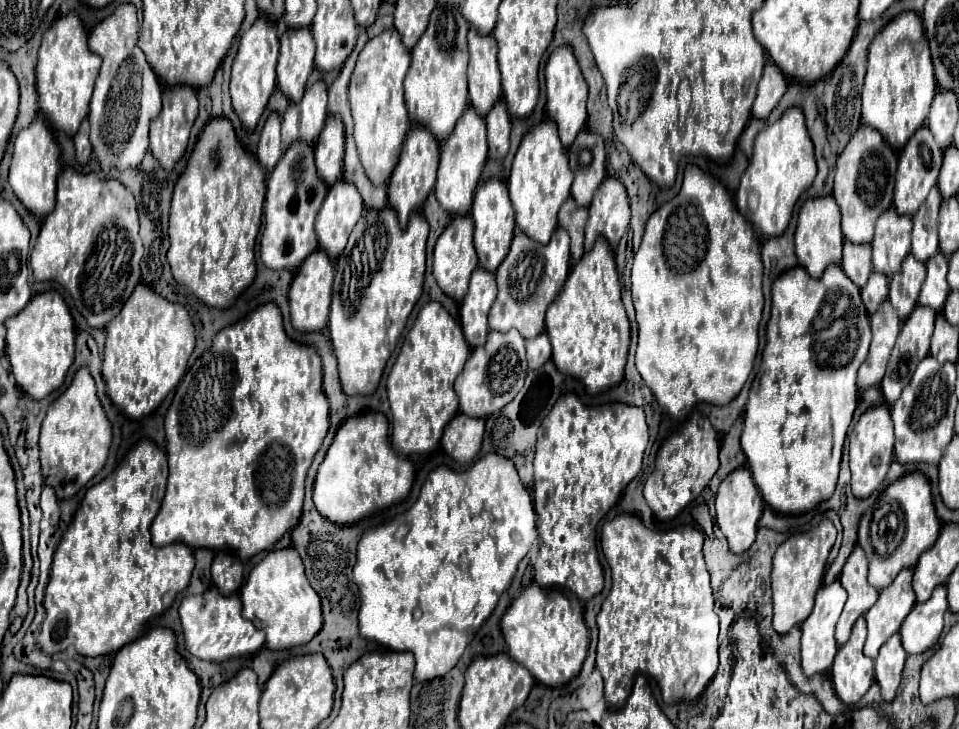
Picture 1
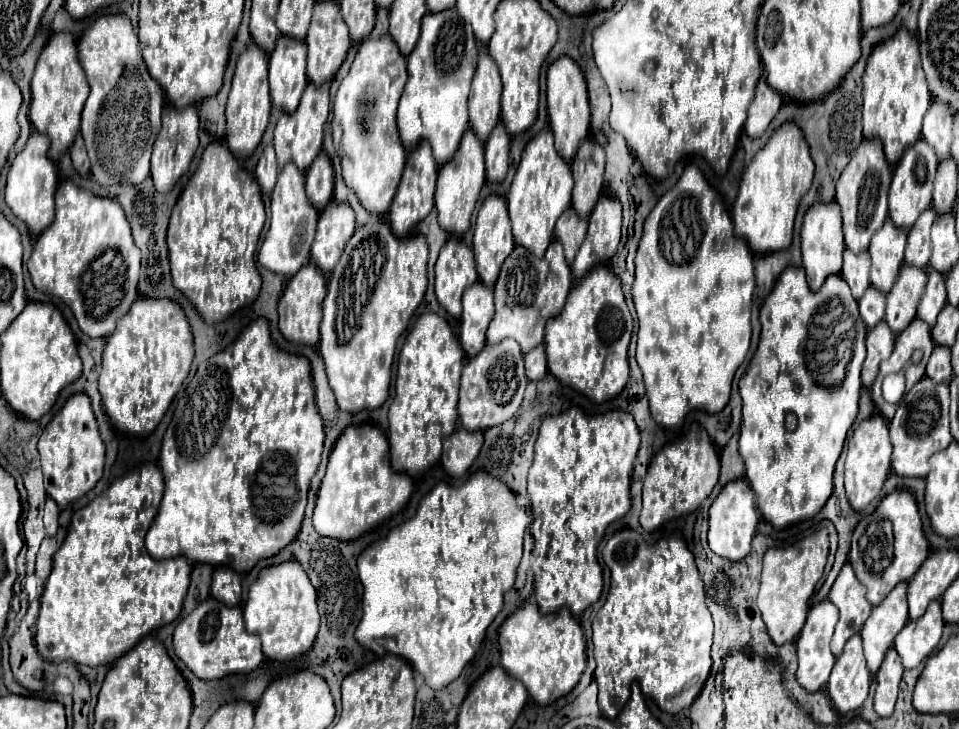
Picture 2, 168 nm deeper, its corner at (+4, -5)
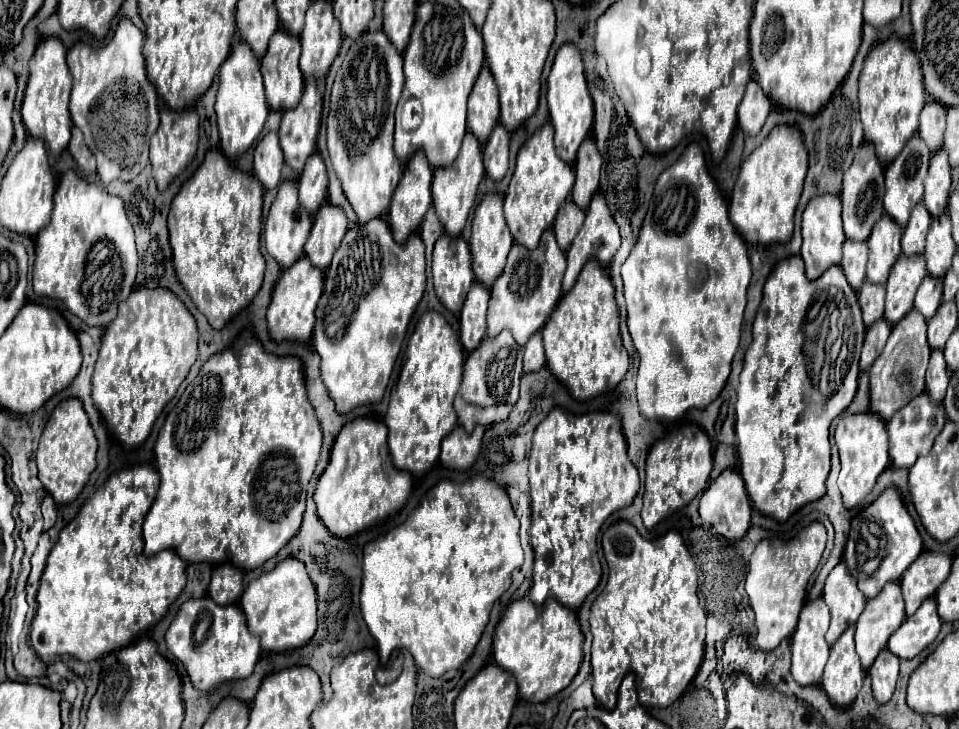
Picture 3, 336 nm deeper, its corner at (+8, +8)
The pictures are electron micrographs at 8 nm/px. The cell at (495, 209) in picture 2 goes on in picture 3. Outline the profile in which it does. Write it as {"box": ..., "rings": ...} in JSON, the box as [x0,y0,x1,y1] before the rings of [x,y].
{"box":[470,193,514,287],"rings":[[[486,193],[482,201],[476,205],[474,221],[472,221],[472,237],[470,237],[470,251],[472,251],[472,267],[476,281],[482,281],[482,285],[490,287],[498,273],[502,273],[502,265],[506,263],[506,257],[510,253],[510,247],[514,245],[514,239],[510,235],[510,229],[506,225],[504,213],[502,213],[502,201],[504,197],[498,193]]]}

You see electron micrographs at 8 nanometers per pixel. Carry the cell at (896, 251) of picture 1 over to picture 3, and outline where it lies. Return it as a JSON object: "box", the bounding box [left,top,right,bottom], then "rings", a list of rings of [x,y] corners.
{"box":[866,213,902,283],"rings":[[[882,213],[882,219],[874,225],[866,241],[870,249],[866,265],[868,281],[886,283],[892,265],[900,257],[900,237],[902,237],[900,225],[896,225],[888,213]]]}

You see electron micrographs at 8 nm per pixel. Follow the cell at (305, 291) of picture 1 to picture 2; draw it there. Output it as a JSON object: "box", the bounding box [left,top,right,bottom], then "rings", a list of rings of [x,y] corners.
{"box":[278,264,326,346],"rings":[[[306,264],[298,274],[294,274],[286,288],[284,294],[280,298],[278,304],[278,328],[280,334],[288,340],[288,342],[298,342],[298,344],[306,344],[306,346],[314,346],[320,340],[320,320],[322,320],[322,302],[326,298],[326,276],[314,266],[314,264]]]}

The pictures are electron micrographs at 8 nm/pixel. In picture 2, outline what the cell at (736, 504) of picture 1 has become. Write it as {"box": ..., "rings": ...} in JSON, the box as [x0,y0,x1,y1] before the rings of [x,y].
{"box":[708,478,758,560],"rings":[[[740,478],[738,482],[728,482],[720,496],[712,502],[710,512],[708,512],[708,544],[710,548],[728,558],[728,560],[742,560],[750,552],[750,542],[756,534],[756,524],[758,524],[758,510],[754,504],[754,492],[750,490],[750,484]]]}

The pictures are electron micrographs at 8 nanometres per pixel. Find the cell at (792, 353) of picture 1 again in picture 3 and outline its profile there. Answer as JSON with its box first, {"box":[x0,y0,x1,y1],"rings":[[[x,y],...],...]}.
{"box":[734,255,866,521],"rings":[[[790,255],[774,267],[764,285],[764,297],[754,319],[754,341],[744,357],[734,425],[738,435],[740,473],[750,501],[764,515],[786,521],[796,509],[824,495],[824,481],[830,471],[830,423],[856,395],[864,333],[866,327],[862,323],[856,291],[838,265],[830,267],[814,281],[806,279],[800,255]]]}

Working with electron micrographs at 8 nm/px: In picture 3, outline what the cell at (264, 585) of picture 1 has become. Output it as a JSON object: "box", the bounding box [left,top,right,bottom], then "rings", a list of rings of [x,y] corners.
{"box":[240,557,316,651],"rings":[[[286,557],[272,571],[250,581],[240,599],[240,607],[250,625],[250,633],[260,637],[264,651],[302,647],[316,631],[316,587],[306,567],[294,557]]]}

